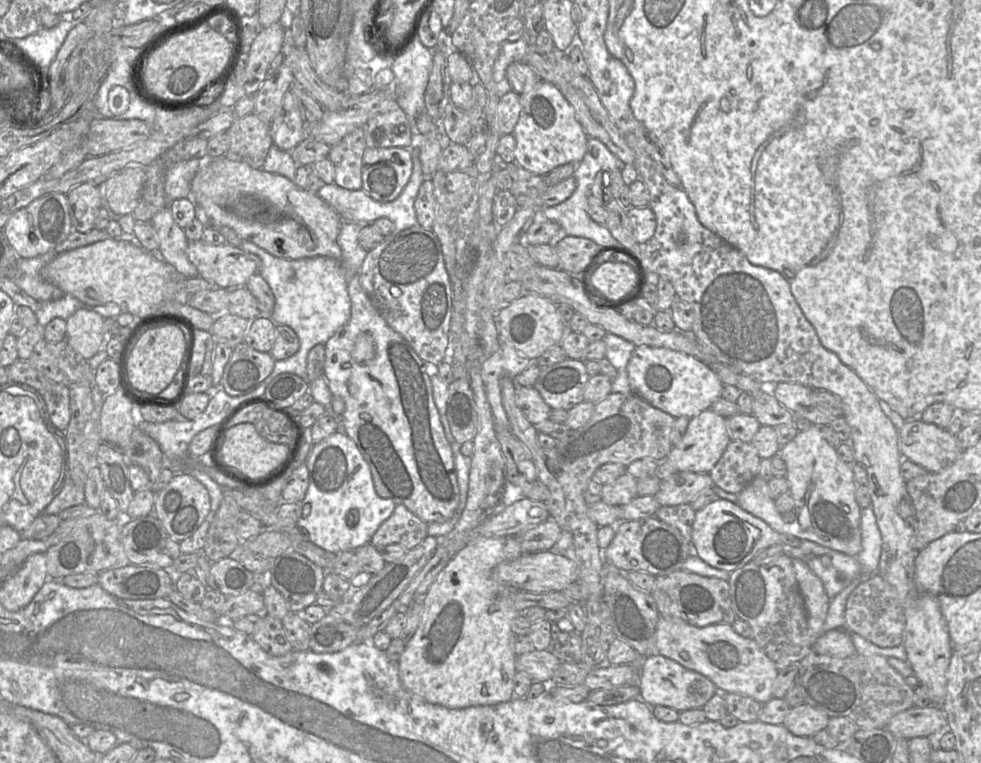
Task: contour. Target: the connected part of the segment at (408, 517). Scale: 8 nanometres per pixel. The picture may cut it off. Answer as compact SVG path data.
M398 504L393 514L378 528L370 543L375 547L400 544L410 550L428 536L427 528L426 522L404 505Z

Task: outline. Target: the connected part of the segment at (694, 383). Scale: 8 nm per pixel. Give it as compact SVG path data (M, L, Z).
M647 345L636 346L627 365L627 375L631 392L674 418L693 418L710 409L722 397L724 387L718 375L696 357Z

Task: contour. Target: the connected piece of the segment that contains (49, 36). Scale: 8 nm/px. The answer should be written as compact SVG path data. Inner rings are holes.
M72 12L60 13L59 15L61 16L61 20L53 28L40 30L37 33L29 35L25 38L12 38L17 45L19 45L37 64L45 70L48 69L54 60L58 50L65 41L67 34L75 24Z

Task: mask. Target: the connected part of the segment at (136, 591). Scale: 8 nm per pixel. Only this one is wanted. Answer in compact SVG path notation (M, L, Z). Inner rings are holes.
M134 564L101 572L97 584L109 594L128 600L167 598L175 590L166 570Z

